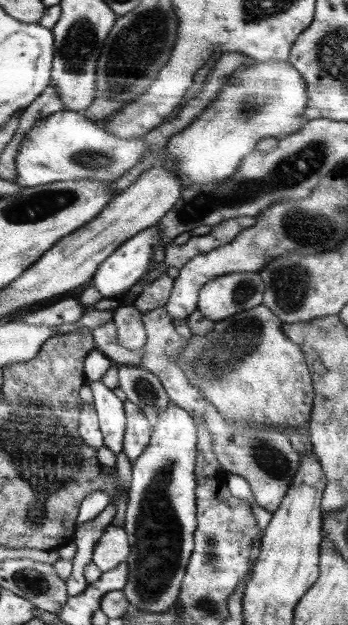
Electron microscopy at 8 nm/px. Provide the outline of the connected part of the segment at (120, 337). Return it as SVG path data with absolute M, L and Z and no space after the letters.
M131 302L122 304L113 313L112 321L117 340L127 350L138 350L147 342L142 314Z

